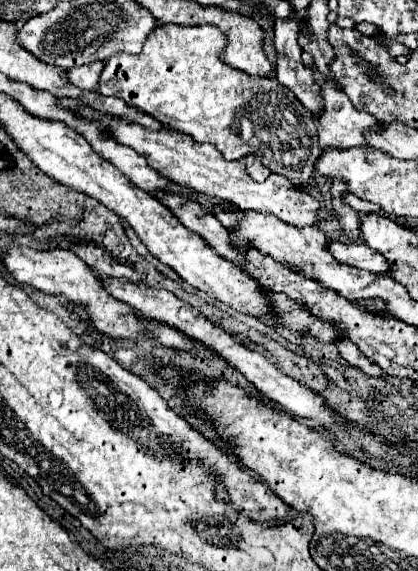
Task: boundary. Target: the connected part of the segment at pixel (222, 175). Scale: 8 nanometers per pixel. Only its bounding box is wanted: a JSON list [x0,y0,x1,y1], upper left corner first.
[58,99,320,227]

